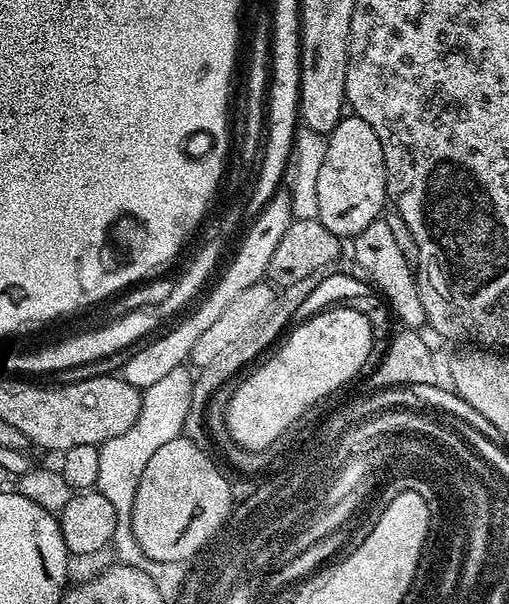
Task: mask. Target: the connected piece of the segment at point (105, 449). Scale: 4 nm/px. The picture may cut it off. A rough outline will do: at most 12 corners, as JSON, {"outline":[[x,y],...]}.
{"outline":[[194,375],[142,391],[132,428],[102,443],[95,488],[132,522],[141,472],[182,435]]}

